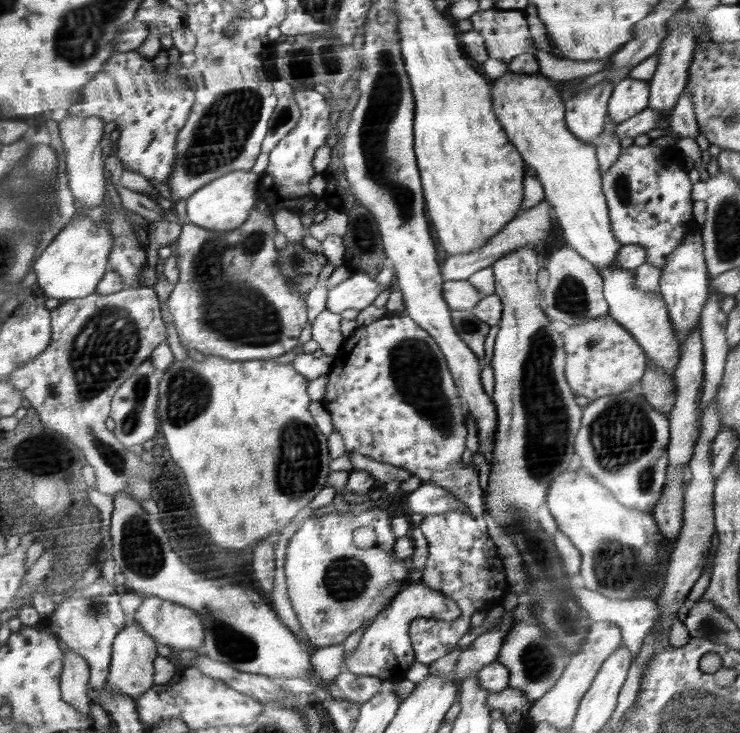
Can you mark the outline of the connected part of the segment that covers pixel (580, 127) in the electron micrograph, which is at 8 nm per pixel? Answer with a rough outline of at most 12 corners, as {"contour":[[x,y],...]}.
{"contour":[[599,82],[565,100],[580,140],[601,136],[615,86]]}

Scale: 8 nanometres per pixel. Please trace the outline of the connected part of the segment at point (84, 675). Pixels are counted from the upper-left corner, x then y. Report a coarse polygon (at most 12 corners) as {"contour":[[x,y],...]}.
{"contour":[[69,649],[62,677],[63,697],[88,715],[93,667]]}

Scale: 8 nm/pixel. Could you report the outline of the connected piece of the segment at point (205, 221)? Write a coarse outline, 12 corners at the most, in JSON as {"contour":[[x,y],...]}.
{"contour":[[237,170],[187,200],[187,221],[237,229],[255,207],[258,174]]}

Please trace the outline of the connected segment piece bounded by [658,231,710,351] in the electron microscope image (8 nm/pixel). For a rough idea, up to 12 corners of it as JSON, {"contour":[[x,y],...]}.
{"contour":[[693,231],[659,276],[682,342],[700,323],[710,278]]}

